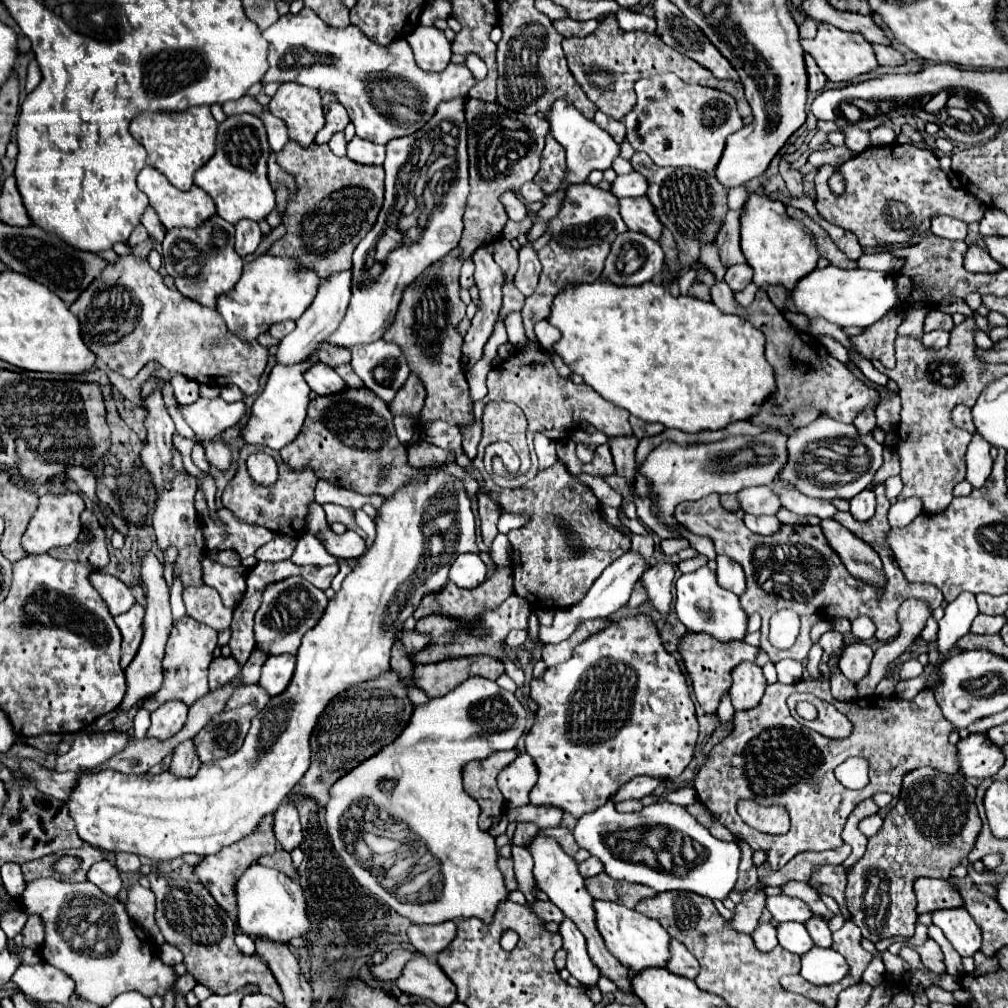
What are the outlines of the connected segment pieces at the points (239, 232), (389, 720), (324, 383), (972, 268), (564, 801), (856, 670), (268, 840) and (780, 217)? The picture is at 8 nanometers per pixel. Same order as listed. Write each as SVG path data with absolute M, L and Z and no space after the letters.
M239 220L239 224L235 224L235 252L239 256L253 254L261 240L263 234L255 220Z
M385 672L375 680L351 686L343 694L335 696L325 708L311 736L311 766L303 780L293 788L291 796L303 794L319 800L321 806L329 800L329 788L359 762L377 754L385 744L393 742L413 712L413 704L407 698L401 680L393 672Z
M315 360L311 368L307 368L305 380L315 394L335 394L347 388L347 384L339 378L339 374L331 368L325 368L325 364L319 360Z
M971 246L965 254L965 268L969 272L999 272L1003 266L989 256L989 252L981 246Z
M649 616L625 618L625 620L619 620L619 622L613 622L605 630L593 634L587 642L581 642L573 650L573 656L567 662L557 664L555 668L547 668L541 678L531 678L529 696L539 706L537 714L535 714L535 722L533 722L531 730L529 730L529 734L525 736L527 754L535 760L535 766L539 770L539 780L529 792L529 802L533 806L555 806L555 808L561 808L563 812L569 812L575 818L579 818L579 816L583 816L587 812L593 812L595 808L603 806L633 776L655 776L655 778L665 778L665 780L677 778L689 766L689 762L693 758L693 748L695 748L699 730L697 730L695 704L693 704L693 700L689 696L689 684L687 684L687 678L683 676L677 660L663 648L661 638L657 634L657 628L653 626Z
M853 642L845 648L839 660L839 668L851 682L857 682L867 674L871 658L873 658L873 650L865 642Z
M265 816L261 822L259 822L259 828L255 832L251 832L251 836L245 836L243 840L235 842L235 844L229 844L227 848L221 848L217 854L213 856L205 856L195 868L193 868L193 874L199 878L199 882L211 892L211 896L215 896L215 902L225 908L225 912L233 914L237 910L237 904L235 904L235 894L233 894L233 888L235 888L235 882L239 880L239 876L261 856L267 856L267 854L273 854L277 850L277 840L273 836L273 816Z
M757 192L749 194L741 212L741 250L755 272L753 282L757 286L783 284L787 290L793 290L797 280L817 266L819 258L811 234L805 232L799 220L787 216L785 204L781 200L773 200L769 194Z

